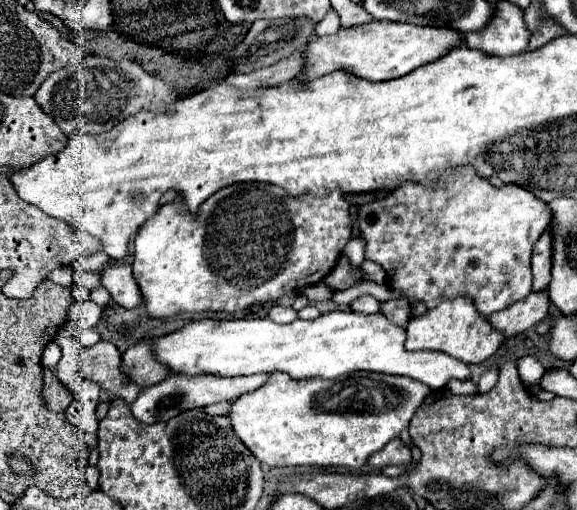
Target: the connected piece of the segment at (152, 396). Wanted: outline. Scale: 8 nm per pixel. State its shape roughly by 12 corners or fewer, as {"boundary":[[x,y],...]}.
{"boundary":[[170,374],[140,390],[144,424],[182,410],[236,400],[270,374],[220,378]]}

